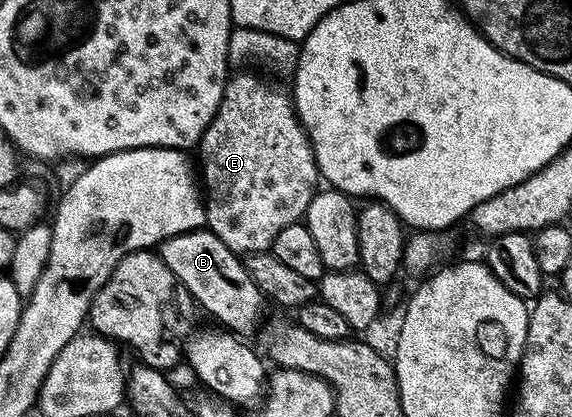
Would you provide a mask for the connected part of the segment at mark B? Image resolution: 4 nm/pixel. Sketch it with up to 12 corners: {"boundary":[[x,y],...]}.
{"boundary":[[210,229],[167,238],[179,287],[239,336],[257,328],[260,288]]}

